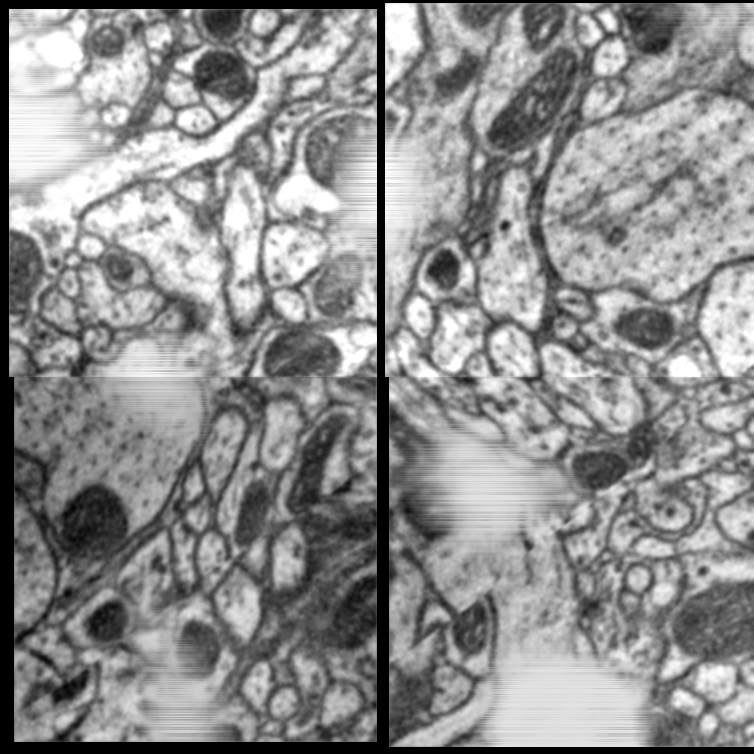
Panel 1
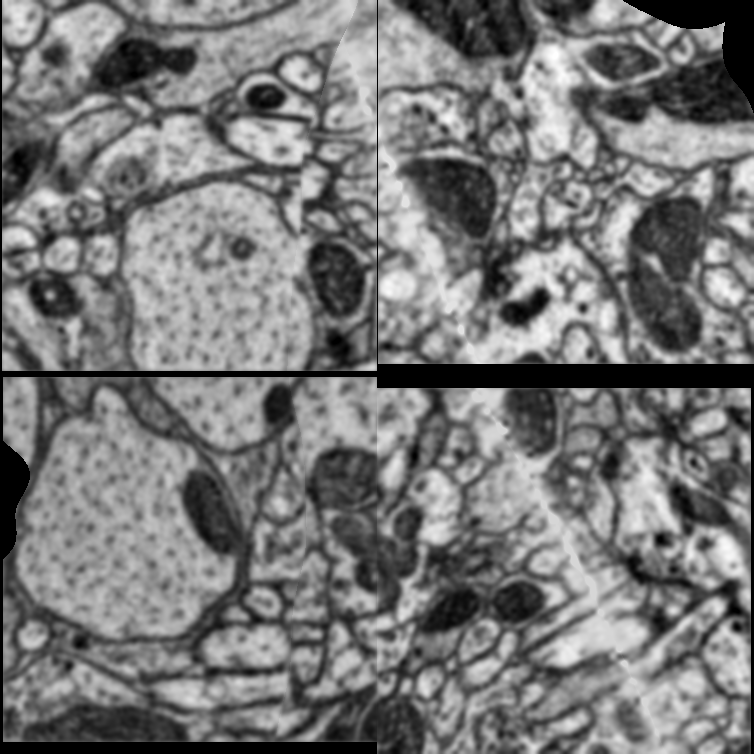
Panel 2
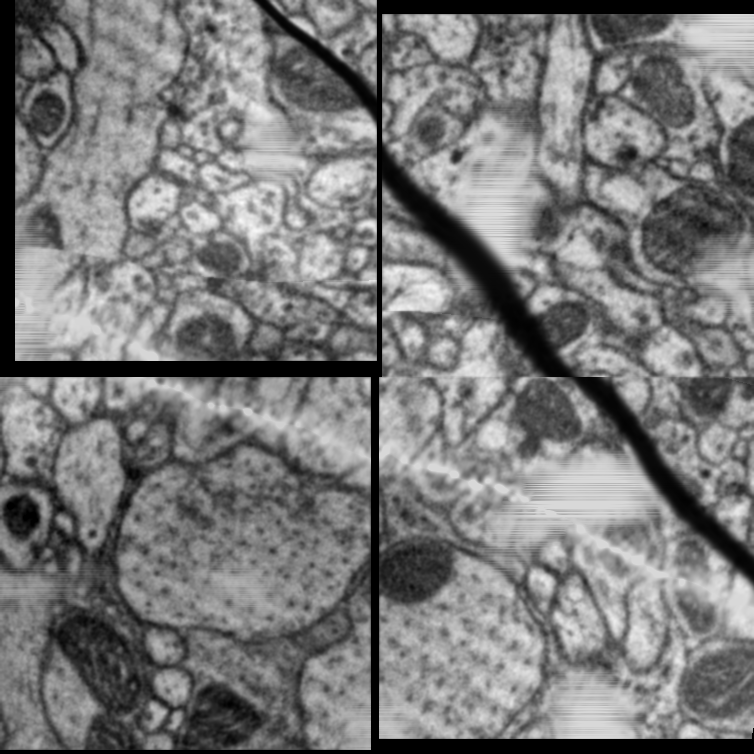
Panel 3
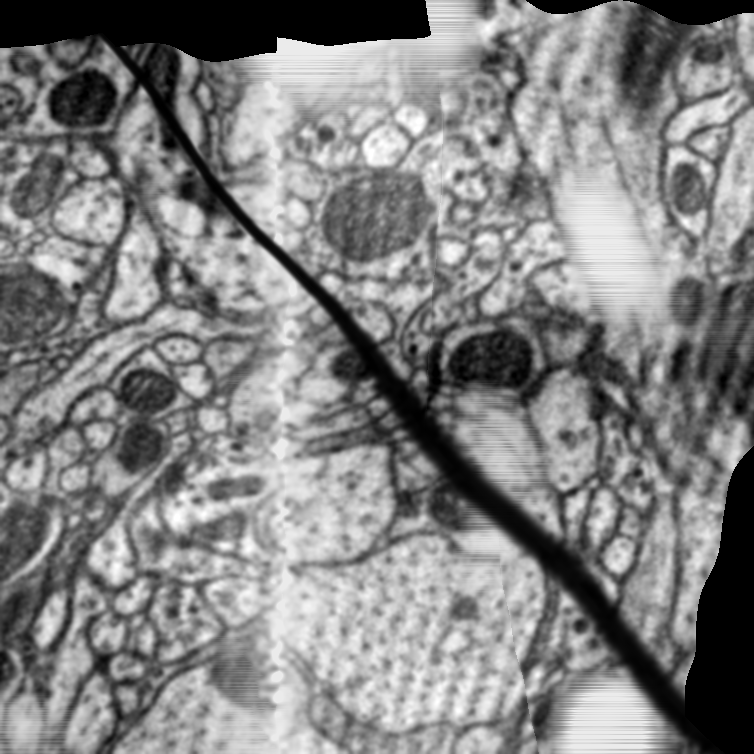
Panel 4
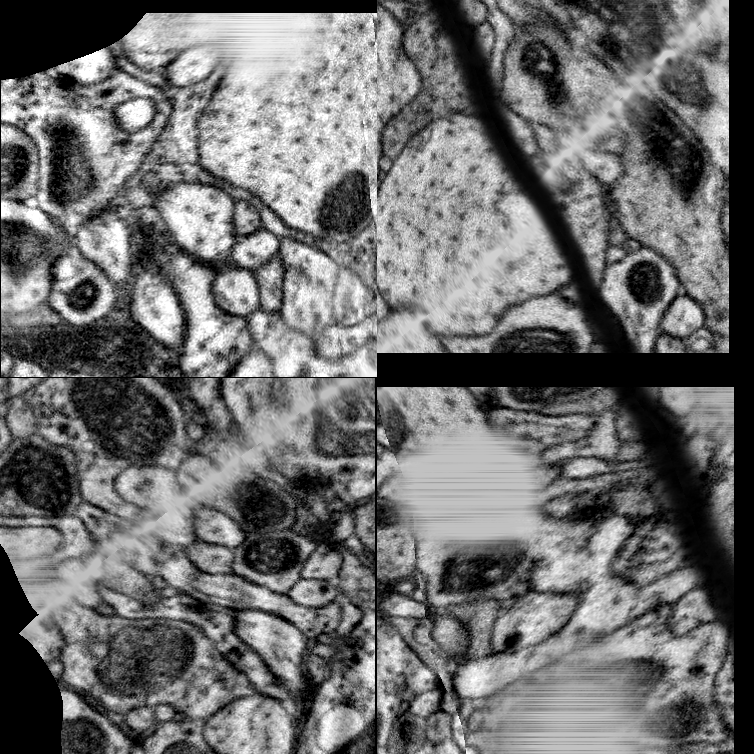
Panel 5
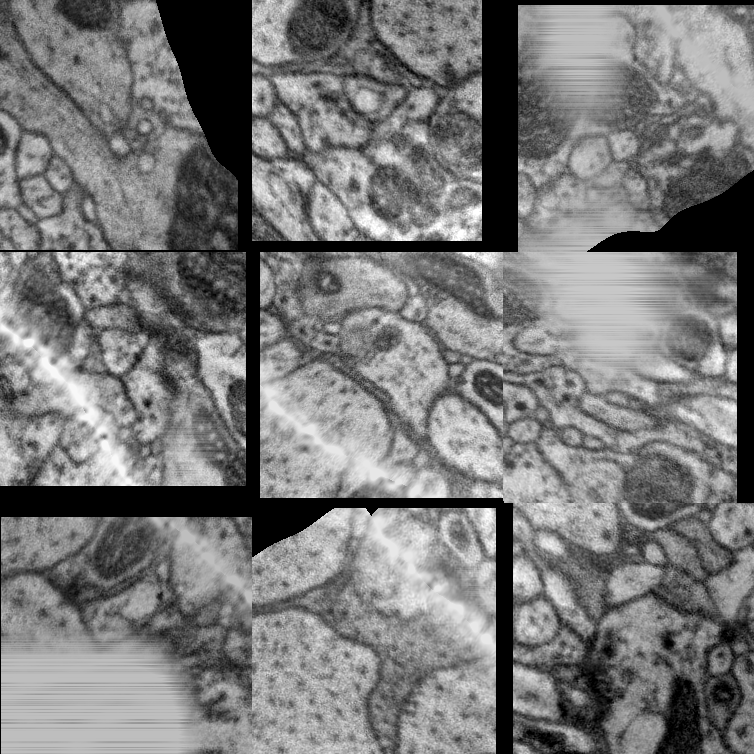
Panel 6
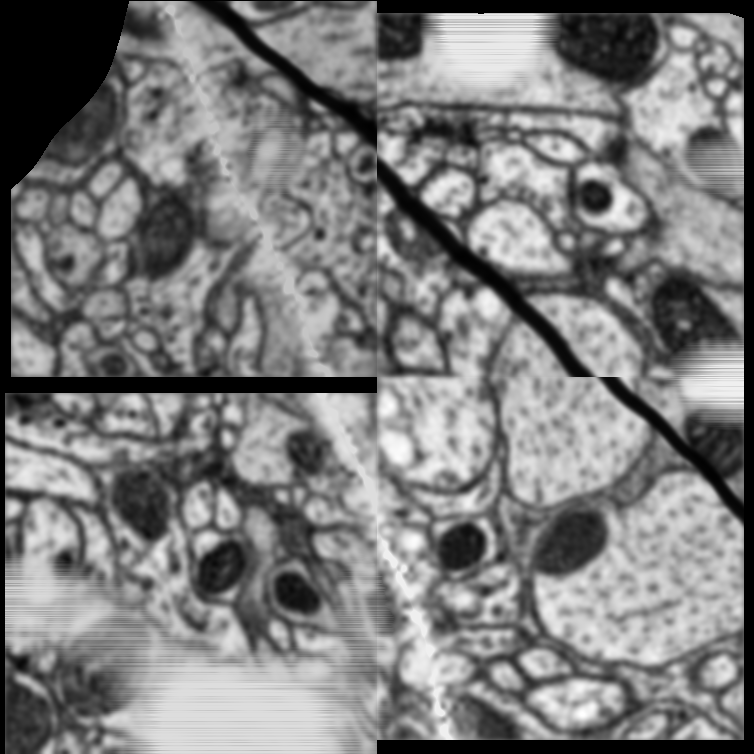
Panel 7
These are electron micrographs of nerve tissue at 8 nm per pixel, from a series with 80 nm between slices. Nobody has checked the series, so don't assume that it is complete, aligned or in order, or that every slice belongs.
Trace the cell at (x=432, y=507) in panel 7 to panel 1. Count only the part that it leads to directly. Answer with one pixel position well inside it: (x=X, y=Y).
(x=49, y=642)

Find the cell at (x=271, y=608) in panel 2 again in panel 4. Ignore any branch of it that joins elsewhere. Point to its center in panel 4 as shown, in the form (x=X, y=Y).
(x=125, y=668)

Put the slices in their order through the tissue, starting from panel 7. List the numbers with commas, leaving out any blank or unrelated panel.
7, 3, 1, 4, 5, 6, 2

